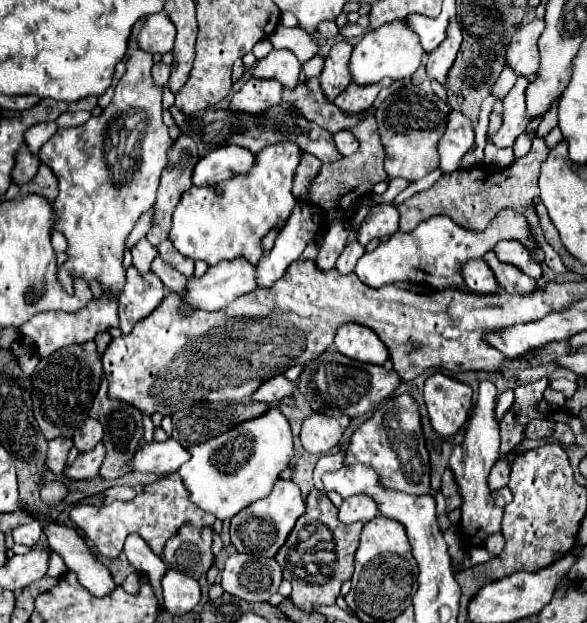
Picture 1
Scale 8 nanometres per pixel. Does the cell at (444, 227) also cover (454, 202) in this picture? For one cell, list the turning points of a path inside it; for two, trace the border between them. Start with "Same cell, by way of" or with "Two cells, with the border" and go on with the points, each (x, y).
Two cells, with the border (398, 230), (408, 233), (414, 231), (428, 218), (446, 215), (457, 225), (463, 226), (465, 229), (481, 232), (494, 220), (497, 213), (509, 208)

